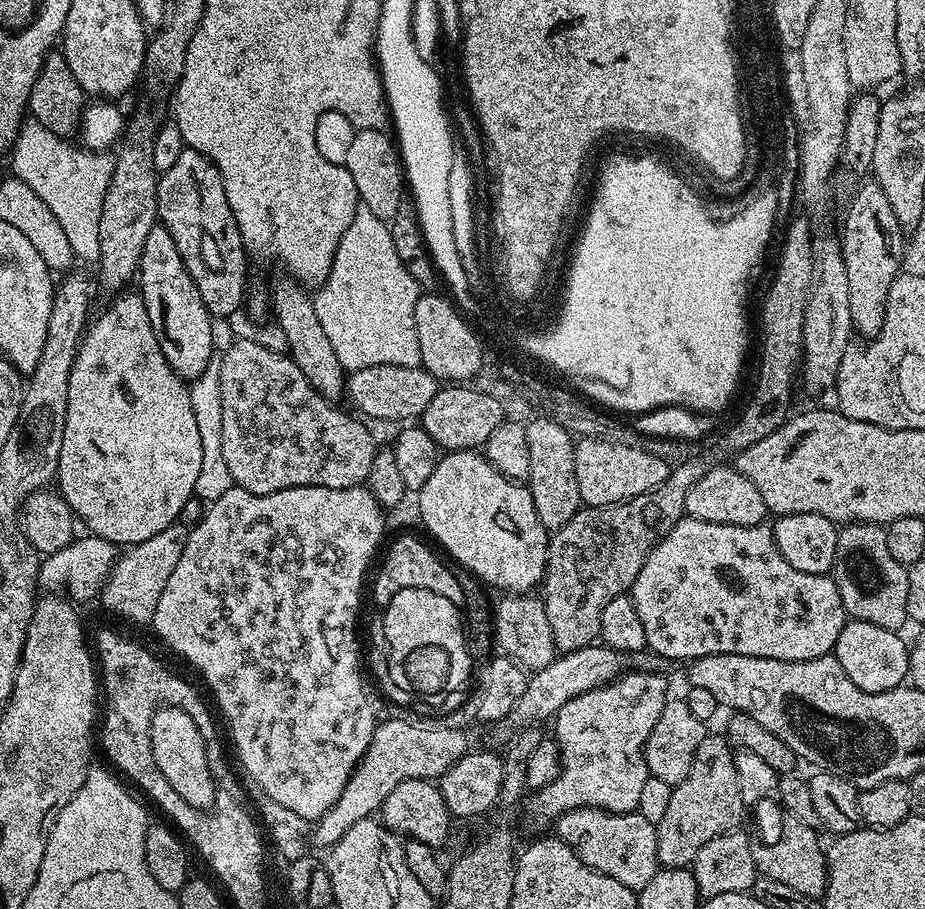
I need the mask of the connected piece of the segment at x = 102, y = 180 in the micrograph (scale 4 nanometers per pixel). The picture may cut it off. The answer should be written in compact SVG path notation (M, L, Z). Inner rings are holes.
M25 115L20 121L19 132L10 152L13 175L24 181L48 206L66 233L77 259L97 261L101 240L98 226L101 225L102 204L113 178L115 157L108 152L94 152L83 147L74 147L65 137L51 133L38 118Z

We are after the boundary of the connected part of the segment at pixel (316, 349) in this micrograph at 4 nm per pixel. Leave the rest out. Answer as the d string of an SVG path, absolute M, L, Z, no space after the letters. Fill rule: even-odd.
M283 278L272 288L272 312L274 321L282 328L286 334L289 348L287 355L292 357L292 361L298 366L298 370L302 370L302 374L306 374L306 382L310 382L310 386L314 386L314 390L318 390L318 394L322 394L327 400L333 402L339 401L339 396L343 397L346 392L346 369L342 366L342 362L338 362L338 354L334 354L334 346L330 346L330 338L326 338L326 330L322 330L322 322L318 322L318 314L316 306L311 295L308 296L303 287L297 281L291 278Z

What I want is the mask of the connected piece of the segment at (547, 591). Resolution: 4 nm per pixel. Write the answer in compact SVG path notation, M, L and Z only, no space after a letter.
M712 452L705 456L691 455L669 471L662 486L610 506L581 507L566 526L551 533L542 599L550 630L554 630L554 642L561 653L582 650L599 637L602 610L606 610L612 599L631 589L658 541L684 519L684 503L690 486L716 463Z

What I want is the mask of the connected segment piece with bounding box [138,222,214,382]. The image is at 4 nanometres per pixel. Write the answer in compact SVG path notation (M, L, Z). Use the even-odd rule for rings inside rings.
M159 222L152 227L142 245L138 284L139 280L138 295L144 299L146 314L150 314L150 326L154 326L154 334L166 362L180 375L181 380L198 380L214 360L214 318L206 310L198 294L198 286L194 286L194 278L190 278L190 270L186 270L186 262L182 262L182 254L178 254L178 246L174 246L170 230L166 230Z

